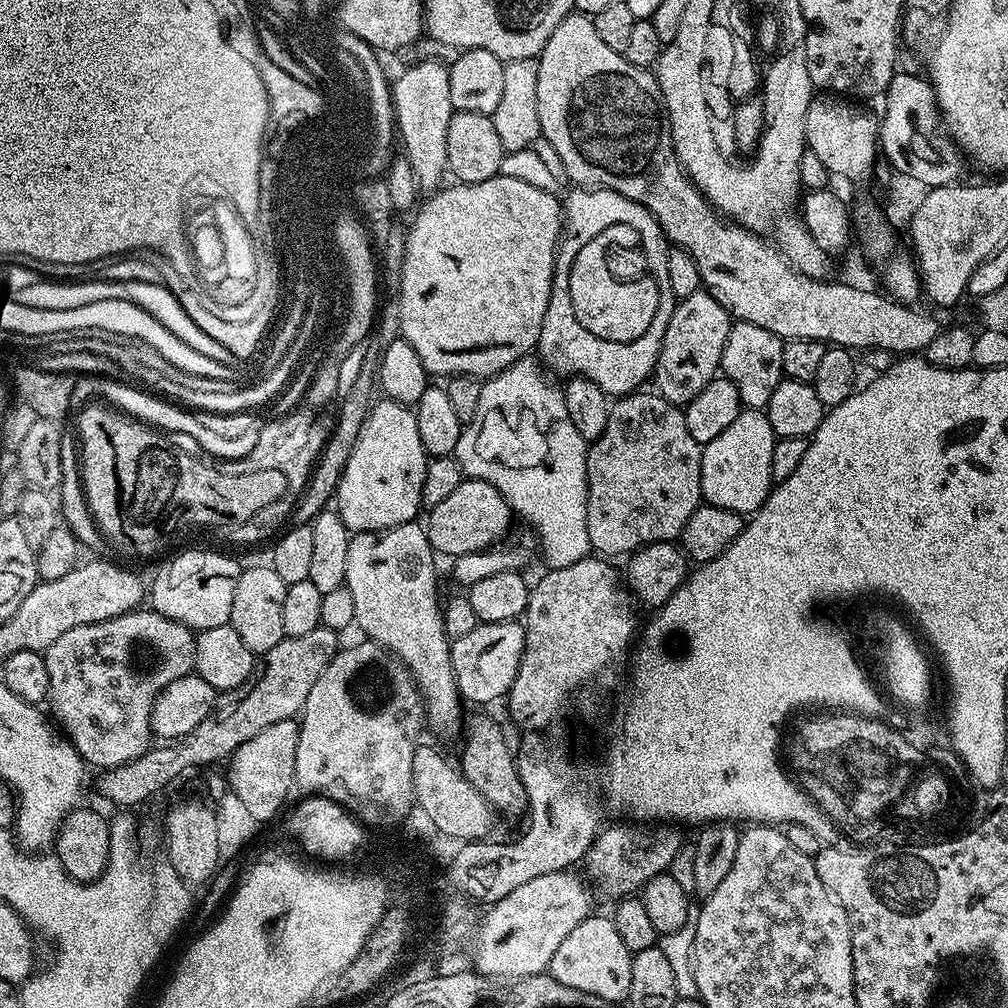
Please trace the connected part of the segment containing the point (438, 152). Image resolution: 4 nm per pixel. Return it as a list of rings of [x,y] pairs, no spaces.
[[[424,60],[421,62],[421,64],[410,65],[409,68],[406,69],[405,72],[402,73],[401,76],[397,78],[397,80],[395,77],[395,79],[391,81],[392,104],[396,108],[396,130],[398,133],[398,140],[399,143],[402,145],[403,155],[408,157],[410,166],[414,170],[414,178],[416,179],[417,185],[419,185],[421,189],[424,188],[432,188],[428,190],[439,189],[442,184],[442,181],[440,181],[440,179],[442,179],[443,176],[446,176],[446,169],[448,167],[448,155],[446,154],[446,130],[450,126],[450,118],[452,117],[452,113],[454,111],[452,103],[450,102],[450,78],[448,77],[448,69],[449,65],[447,63],[439,64],[439,62],[436,60]]]

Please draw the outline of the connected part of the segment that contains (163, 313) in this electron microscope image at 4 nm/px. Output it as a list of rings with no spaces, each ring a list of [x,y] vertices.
[[[97,279],[94,282],[78,282],[77,284],[67,284],[57,280],[44,280],[37,283],[36,287],[25,291],[22,299],[26,306],[34,306],[42,310],[74,310],[74,306],[91,306],[94,302],[103,302],[109,298],[122,298],[122,302],[134,302],[134,306],[142,306],[142,310],[147,310],[170,330],[173,341],[190,346],[196,354],[206,354],[209,358],[214,358],[217,362],[235,369],[238,359],[230,350],[222,346],[221,342],[216,342],[210,334],[206,334],[193,321],[186,310],[182,308],[182,303],[170,292],[170,290],[160,282],[152,281],[108,281]]]

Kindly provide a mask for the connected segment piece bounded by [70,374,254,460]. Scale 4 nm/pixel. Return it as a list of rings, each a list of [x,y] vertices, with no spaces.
[[[87,374],[79,375],[74,384],[73,393],[70,396],[70,404],[71,409],[79,410],[85,407],[87,404],[93,403],[94,398],[98,398],[100,402],[106,403],[109,407],[115,408],[117,411],[123,412],[123,414],[131,416],[133,419],[139,420],[141,423],[147,424],[149,427],[154,427],[166,433],[174,432],[174,433],[184,433],[188,434],[188,436],[192,436],[194,440],[200,443],[202,448],[204,448],[207,453],[211,454],[214,458],[219,458],[222,460],[225,459],[236,459],[240,456],[246,455],[250,450],[254,448],[253,444],[230,444],[230,442],[218,442],[214,437],[214,430],[216,430],[216,434],[218,436],[230,436],[230,434],[244,434],[246,432],[246,412],[243,413],[235,413],[234,420],[218,420],[218,414],[216,415],[216,420],[214,418],[208,418],[208,420],[204,420],[204,424],[200,422],[200,420],[196,420],[196,418],[188,418],[189,409],[180,407],[179,405],[173,404],[171,401],[167,399],[158,397],[149,391],[140,389],[131,383],[122,381],[118,382],[119,379],[115,377],[106,377],[106,376],[90,376]]]

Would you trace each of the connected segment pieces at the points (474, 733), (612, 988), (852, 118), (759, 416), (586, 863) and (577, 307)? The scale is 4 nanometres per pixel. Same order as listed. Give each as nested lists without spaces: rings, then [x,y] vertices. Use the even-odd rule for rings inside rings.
[[[488,716],[467,717],[462,728],[464,749],[460,752],[458,767],[464,777],[488,800],[491,806],[501,817],[516,816],[528,807],[526,786],[522,786],[522,778],[516,769],[517,757],[512,756],[508,744],[504,741],[504,732]]]
[[[599,914],[587,916],[562,941],[562,946],[554,950],[554,958],[548,964],[547,973],[558,983],[596,995],[606,1002],[627,1001],[630,994],[630,974],[633,953],[626,950],[626,942],[618,935],[615,919]]]
[[[819,93],[807,108],[804,139],[807,149],[825,163],[829,175],[864,181],[878,160],[879,117],[855,101],[833,93]]]
[[[744,408],[714,438],[702,448],[702,500],[722,510],[734,510],[741,514],[760,511],[762,502],[774,487],[770,474],[770,461],[774,455],[777,434],[770,426],[767,411]]]
[[[627,822],[618,828],[605,827],[584,853],[582,868],[596,879],[594,888],[611,902],[639,893],[644,883],[673,866],[680,852],[680,832],[676,826],[645,826],[640,822]]]
[[[612,222],[596,234],[598,236],[582,248],[574,264],[570,284],[572,314],[576,324],[594,340],[630,346],[648,334],[662,308],[664,294],[662,290],[656,290],[664,288],[662,282],[656,282],[660,268],[652,262],[650,242],[630,224]]]

